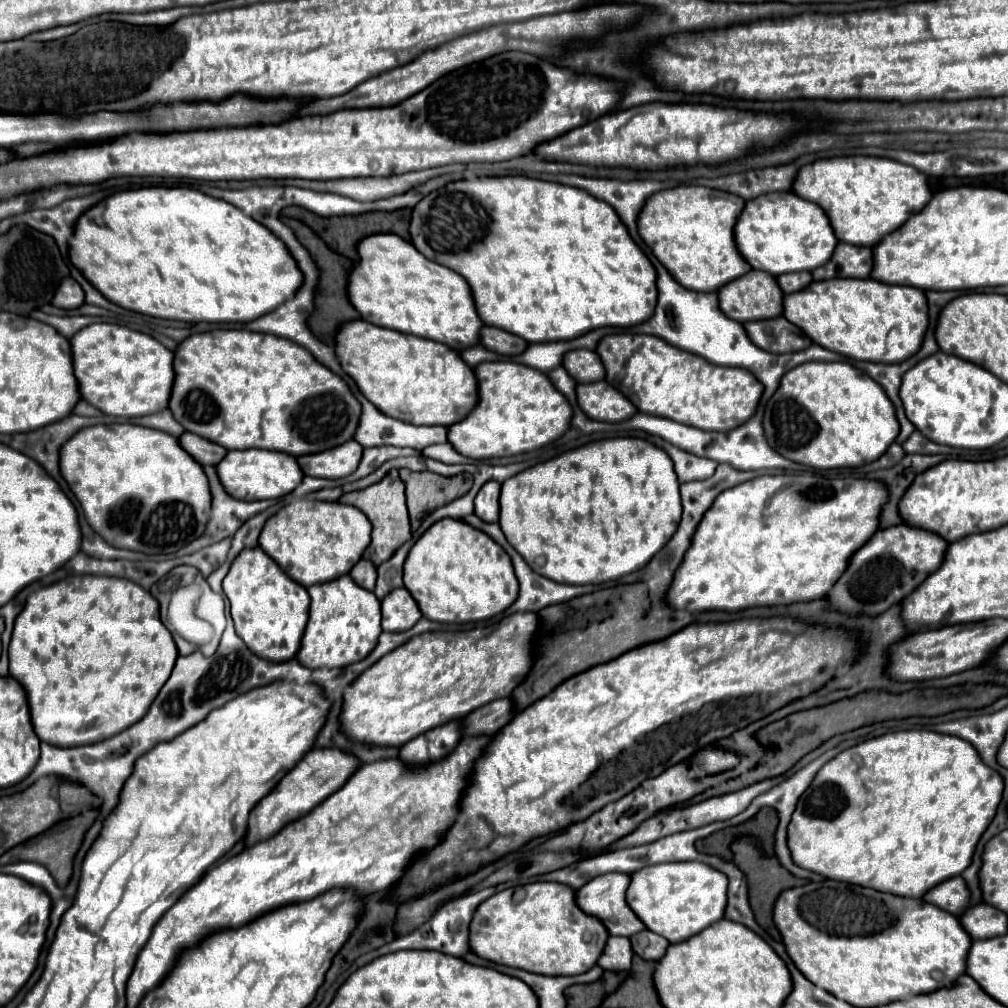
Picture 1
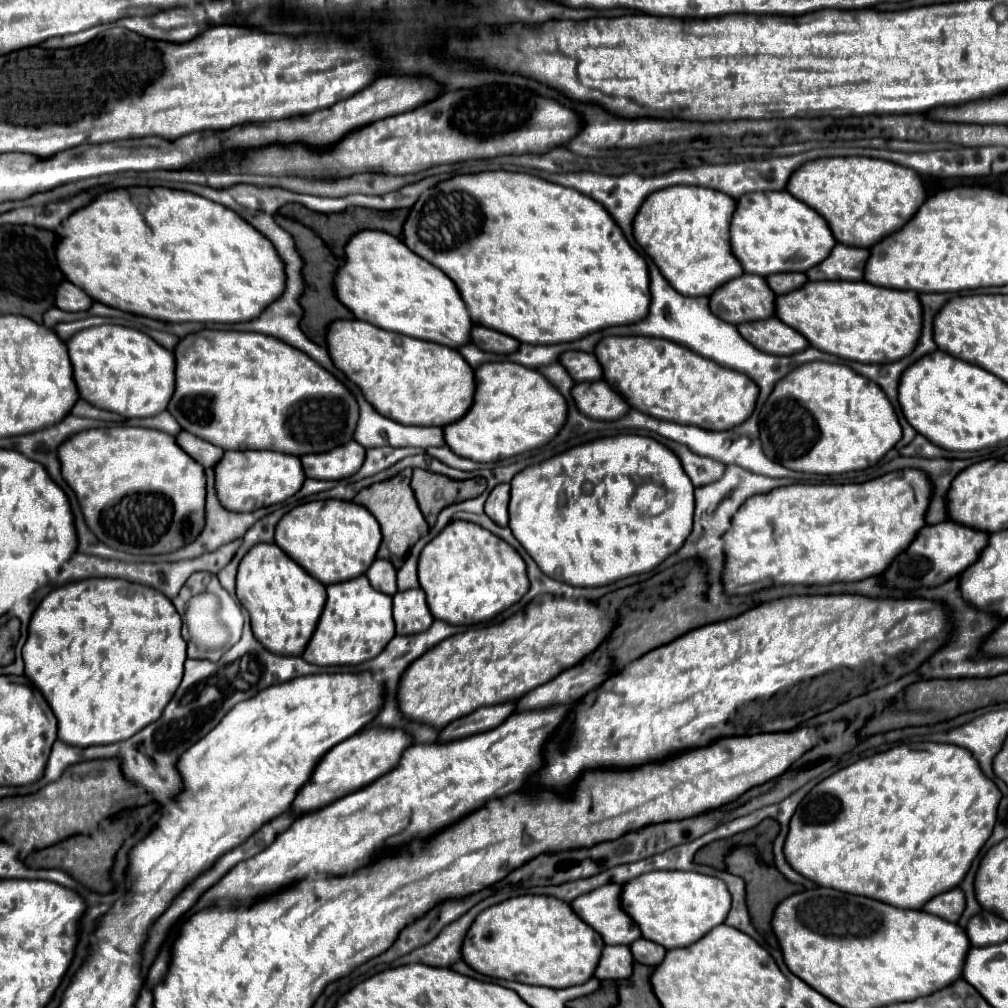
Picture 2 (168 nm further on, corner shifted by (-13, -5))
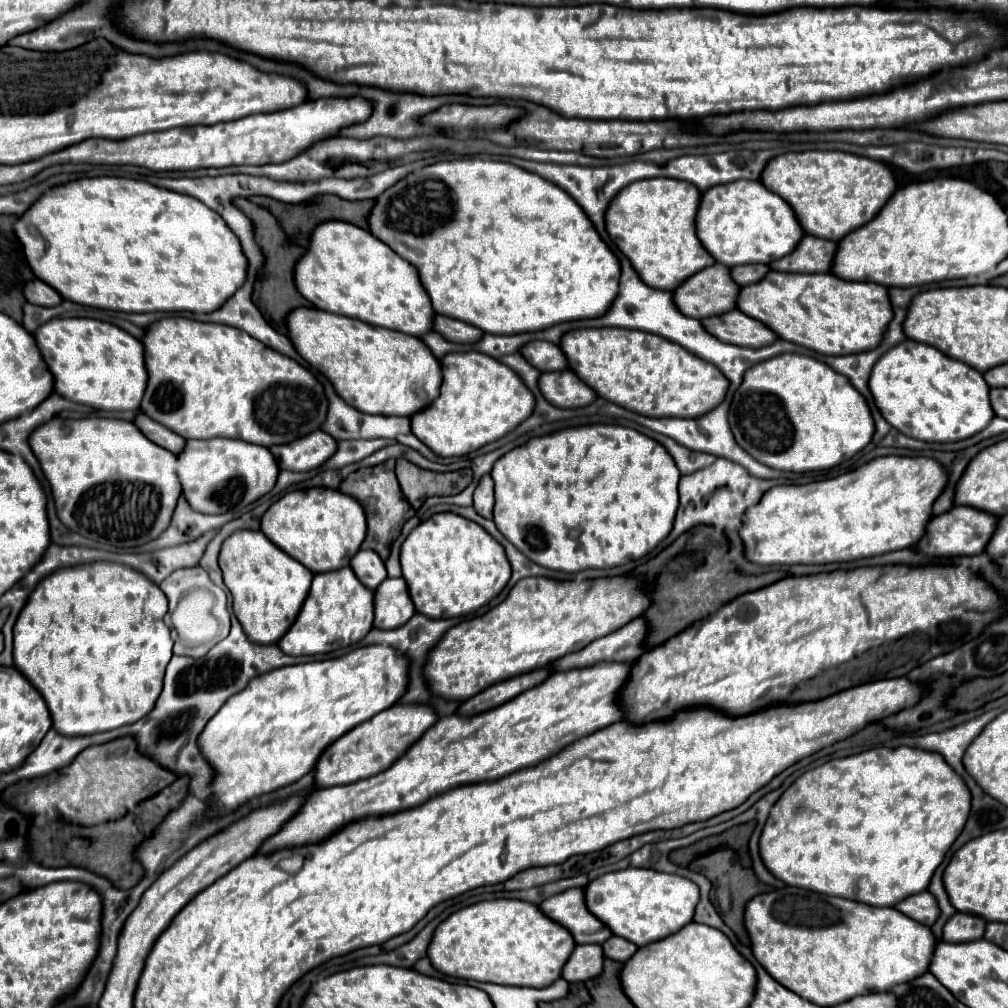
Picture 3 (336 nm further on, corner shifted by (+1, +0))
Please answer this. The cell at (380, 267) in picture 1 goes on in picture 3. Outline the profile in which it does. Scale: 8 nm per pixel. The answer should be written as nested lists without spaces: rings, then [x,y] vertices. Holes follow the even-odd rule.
[[[345,221],[319,223],[309,237],[305,257],[297,261],[293,281],[297,291],[317,309],[417,337],[431,331],[435,311],[429,295],[421,289],[417,269],[357,225]]]

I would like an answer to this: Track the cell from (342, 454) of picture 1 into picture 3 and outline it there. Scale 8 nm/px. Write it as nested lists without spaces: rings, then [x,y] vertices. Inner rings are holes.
[[[319,429],[309,437],[301,437],[301,441],[293,441],[293,445],[273,445],[269,451],[275,455],[279,469],[309,471],[325,463],[337,451],[337,443]]]

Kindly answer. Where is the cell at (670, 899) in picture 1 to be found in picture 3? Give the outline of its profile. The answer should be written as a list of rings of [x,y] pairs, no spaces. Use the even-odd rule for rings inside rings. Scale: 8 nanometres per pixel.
[[[635,867],[605,873],[591,881],[583,891],[589,913],[593,913],[605,927],[609,927],[613,935],[623,937],[637,947],[677,933],[683,925],[691,923],[699,903],[699,889],[693,881],[671,873]]]

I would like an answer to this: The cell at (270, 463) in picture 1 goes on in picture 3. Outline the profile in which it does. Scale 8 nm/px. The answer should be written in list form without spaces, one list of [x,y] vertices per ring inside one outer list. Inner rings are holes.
[[[213,437],[209,441],[187,441],[185,449],[177,455],[177,477],[181,481],[181,491],[191,505],[191,509],[205,513],[205,515],[219,515],[219,513],[237,513],[249,503],[257,501],[265,493],[269,493],[277,481],[279,467],[275,457],[269,453],[269,449],[237,439],[227,439],[227,437]]]

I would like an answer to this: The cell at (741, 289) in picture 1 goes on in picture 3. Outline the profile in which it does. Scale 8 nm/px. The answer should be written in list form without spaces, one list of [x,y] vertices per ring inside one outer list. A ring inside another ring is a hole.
[[[715,263],[685,279],[673,291],[677,309],[693,319],[705,319],[735,309],[739,285],[731,279],[729,267]]]

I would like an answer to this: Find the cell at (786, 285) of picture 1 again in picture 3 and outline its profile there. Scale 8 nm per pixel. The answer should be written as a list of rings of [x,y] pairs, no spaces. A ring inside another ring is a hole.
[[[737,265],[737,267],[731,267],[731,275],[733,275],[733,281],[737,281],[737,285],[751,285],[751,283],[757,283],[761,277],[765,277],[769,271],[767,265]]]

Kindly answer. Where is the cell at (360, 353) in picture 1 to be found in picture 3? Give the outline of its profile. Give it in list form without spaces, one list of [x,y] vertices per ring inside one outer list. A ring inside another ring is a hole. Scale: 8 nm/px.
[[[299,307],[287,315],[287,337],[293,341],[297,353],[321,375],[325,375],[335,393],[357,411],[377,413],[377,415],[403,415],[411,417],[415,411],[425,409],[439,393],[441,387],[441,363],[433,357],[429,347],[421,343],[419,337],[403,335],[399,331],[389,331],[385,327],[375,327],[361,323],[359,319],[333,315],[313,307]]]

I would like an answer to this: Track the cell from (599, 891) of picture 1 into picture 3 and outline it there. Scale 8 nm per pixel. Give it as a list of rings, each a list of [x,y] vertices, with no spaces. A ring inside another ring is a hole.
[[[567,889],[563,893],[557,893],[549,899],[545,899],[539,905],[541,913],[547,915],[551,921],[565,927],[577,945],[583,943],[603,943],[613,933],[593,917],[585,903],[583,903],[583,891],[581,889]]]

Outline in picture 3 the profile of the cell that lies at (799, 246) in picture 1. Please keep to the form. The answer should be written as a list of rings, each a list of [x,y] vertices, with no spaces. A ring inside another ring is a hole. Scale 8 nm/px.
[[[733,181],[729,185],[707,189],[701,195],[699,211],[695,215],[695,231],[701,245],[713,255],[713,259],[729,267],[771,263],[773,259],[791,253],[803,237],[793,209],[761,181]]]

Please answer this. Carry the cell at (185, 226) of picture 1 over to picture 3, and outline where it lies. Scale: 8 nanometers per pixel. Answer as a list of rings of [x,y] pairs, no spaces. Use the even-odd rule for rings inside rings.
[[[85,177],[57,185],[19,217],[13,231],[37,279],[53,285],[63,299],[97,309],[211,313],[239,289],[247,275],[237,237],[213,209],[195,197],[127,177]]]

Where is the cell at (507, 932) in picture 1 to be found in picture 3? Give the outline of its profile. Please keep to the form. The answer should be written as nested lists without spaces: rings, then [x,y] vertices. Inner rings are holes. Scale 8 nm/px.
[[[495,899],[463,907],[441,921],[429,943],[427,957],[443,975],[467,981],[549,987],[561,977],[561,969],[573,949],[573,937],[545,917],[537,905],[517,899]]]

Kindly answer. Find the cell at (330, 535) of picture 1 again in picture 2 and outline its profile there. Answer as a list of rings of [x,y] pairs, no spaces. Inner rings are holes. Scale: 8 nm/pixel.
[[[317,500],[287,512],[275,528],[275,544],[323,586],[345,582],[367,572],[381,544],[381,530],[369,510],[355,502]]]

